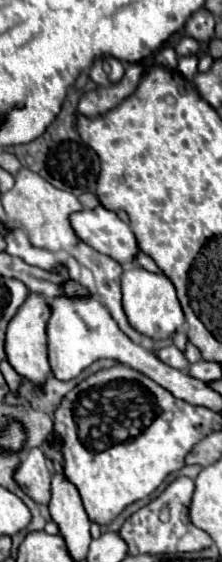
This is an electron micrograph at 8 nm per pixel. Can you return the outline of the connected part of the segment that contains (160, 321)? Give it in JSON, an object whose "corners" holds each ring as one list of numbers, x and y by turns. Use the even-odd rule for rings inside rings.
{"corners":[[133,267,121,275,121,289,125,315,139,333,151,339,167,339,185,323,173,283,165,277,165,273,151,273,143,267]]}

